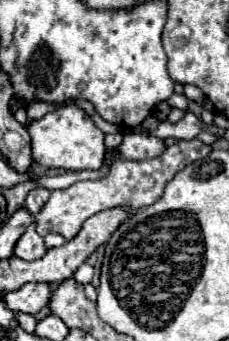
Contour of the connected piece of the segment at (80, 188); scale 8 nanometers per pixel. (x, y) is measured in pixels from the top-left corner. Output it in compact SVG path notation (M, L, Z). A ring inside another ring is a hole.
M176 140L176 144L168 146L160 156L152 158L152 160L114 160L110 166L110 172L100 178L100 180L86 180L86 182L74 182L72 186L64 188L64 190L54 190L52 196L48 198L48 202L42 206L42 210L36 216L36 224L38 224L38 234L46 236L50 232L62 234L66 240L72 240L86 218L102 212L102 210L110 210L110 208L130 208L130 210L138 210L144 206L150 206L152 202L156 202L162 196L164 184L168 180L174 178L176 172L180 172L182 168L186 168L188 164L206 158L210 154L210 146L196 140Z

